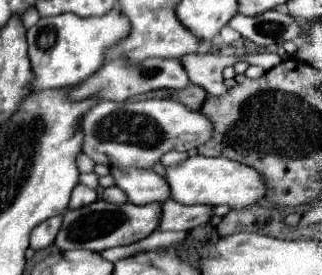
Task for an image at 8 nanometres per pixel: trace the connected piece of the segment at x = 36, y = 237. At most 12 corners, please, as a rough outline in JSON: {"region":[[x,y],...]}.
{"region":[[61,216],[41,222],[29,236],[33,250],[47,248],[61,226]]}

